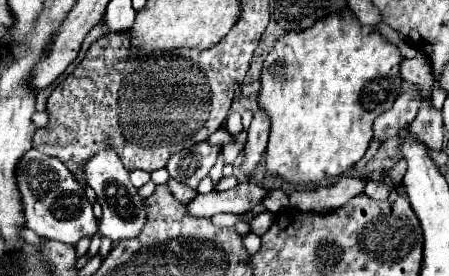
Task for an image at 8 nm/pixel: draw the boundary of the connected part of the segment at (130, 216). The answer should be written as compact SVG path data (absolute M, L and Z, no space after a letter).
M104 148L100 150L96 156L88 158L84 162L84 178L88 182L88 186L92 186L92 190L98 196L98 202L102 206L102 220L100 220L100 234L112 238L114 242L120 238L134 238L142 224L144 224L144 200L138 196L138 190L132 186L130 178L128 178L128 170L124 168L120 156L116 154L114 148Z

